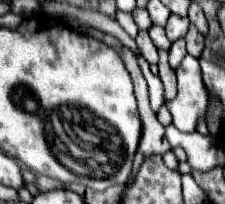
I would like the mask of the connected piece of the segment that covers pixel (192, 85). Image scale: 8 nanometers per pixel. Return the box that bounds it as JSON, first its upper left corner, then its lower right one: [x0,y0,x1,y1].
[165,56,209,132]

